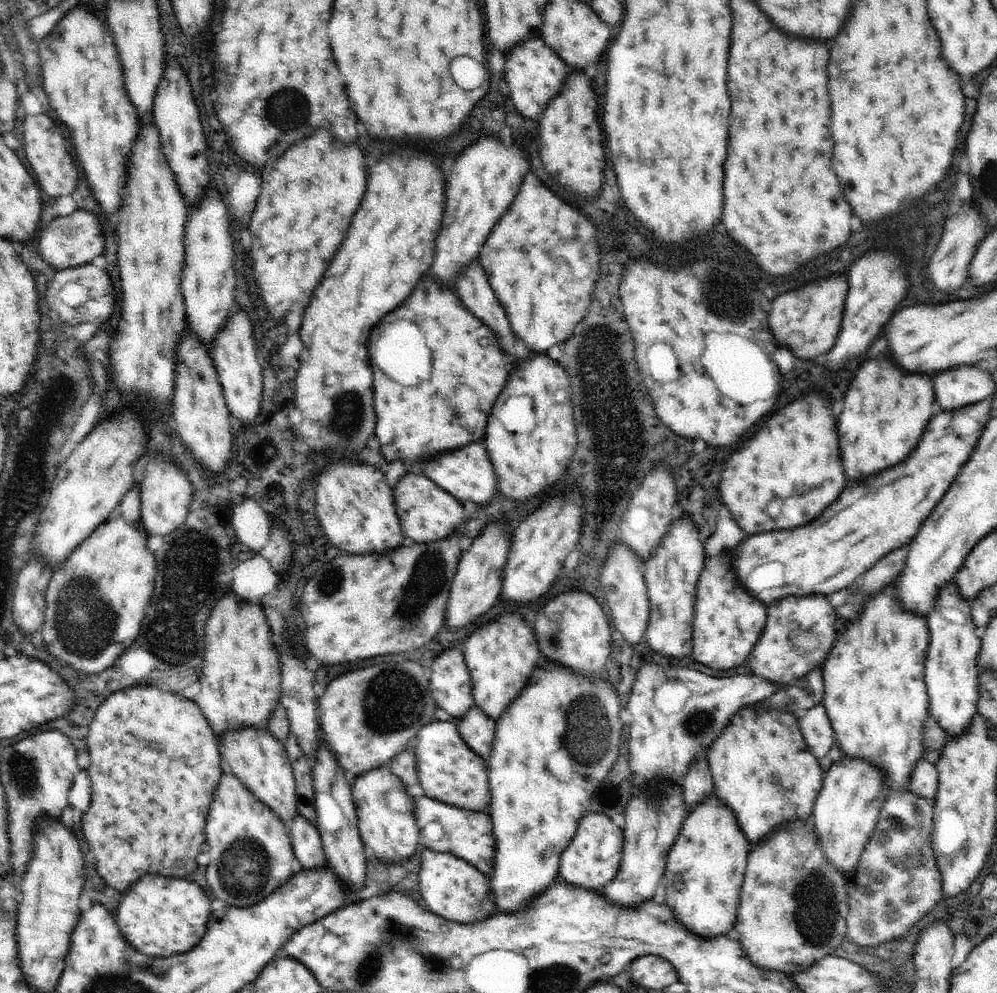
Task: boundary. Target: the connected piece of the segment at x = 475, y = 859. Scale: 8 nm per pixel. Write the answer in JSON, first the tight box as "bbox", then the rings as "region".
{"bbox":[414,795,496,876],"region":[[[424,795],[414,797],[414,816],[420,828],[421,848],[440,853],[453,853],[457,858],[472,864],[483,875],[492,876],[496,840],[492,834],[492,820],[488,814],[478,814],[450,804],[444,805],[444,802]]]}

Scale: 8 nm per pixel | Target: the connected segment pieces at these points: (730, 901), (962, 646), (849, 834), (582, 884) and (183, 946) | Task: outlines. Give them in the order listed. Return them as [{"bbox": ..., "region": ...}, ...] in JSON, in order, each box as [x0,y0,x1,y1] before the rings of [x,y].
[{"bbox":[660,796,748,938],"region":[[[710,796],[702,804],[698,804],[698,808],[690,810],[690,814],[686,816],[682,830],[668,854],[660,890],[666,892],[666,898],[670,898],[670,902],[666,902],[670,912],[674,912],[678,922],[684,924],[690,932],[694,932],[694,936],[716,938],[716,936],[733,934],[746,858],[748,858],[748,840],[744,838],[742,830],[738,828],[738,820],[736,820],[734,812],[730,812],[730,808],[720,798]]]},{"bbox":[926,580,980,738],"region":[[[954,580],[946,582],[938,590],[938,602],[926,616],[930,628],[930,646],[926,660],[926,684],[930,696],[930,712],[934,720],[940,722],[947,737],[956,738],[968,732],[974,714],[978,712],[978,652],[980,652],[980,632],[970,620],[970,608]]]},{"bbox":[813,758,890,876],"region":[[[842,758],[828,770],[822,790],[816,798],[813,812],[814,826],[818,830],[817,844],[824,850],[824,856],[844,876],[856,868],[868,838],[872,835],[890,788],[884,782],[884,774],[866,760]]]},{"bbox":[560,812,623,892],"region":[[[600,812],[585,815],[578,824],[576,836],[566,848],[566,852],[562,854],[560,877],[570,886],[600,892],[618,874],[623,849],[623,830],[616,826],[610,817]]]},{"bbox":[116,874,212,958],"region":[[[146,874],[119,895],[119,900],[116,916],[122,936],[139,952],[156,958],[190,952],[204,938],[212,914],[208,893],[186,878]]]}]

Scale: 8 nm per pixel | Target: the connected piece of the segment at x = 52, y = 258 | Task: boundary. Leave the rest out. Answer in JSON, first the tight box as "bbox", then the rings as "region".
{"bbox":[40,209,106,270],"region":[[[77,209],[69,216],[56,217],[54,222],[45,224],[40,228],[40,256],[50,262],[56,270],[67,270],[68,268],[77,268],[84,264],[96,262],[98,256],[104,252],[106,248],[106,240],[104,240],[104,230],[100,220],[86,210]]]}

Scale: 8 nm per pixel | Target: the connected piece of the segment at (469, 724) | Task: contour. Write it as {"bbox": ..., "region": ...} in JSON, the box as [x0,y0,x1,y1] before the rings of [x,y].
{"bbox":[457,704,494,760],"region":[[[473,704],[457,726],[468,748],[474,750],[482,760],[488,760],[494,740],[494,720],[490,720],[490,716],[482,712],[482,708]]]}

